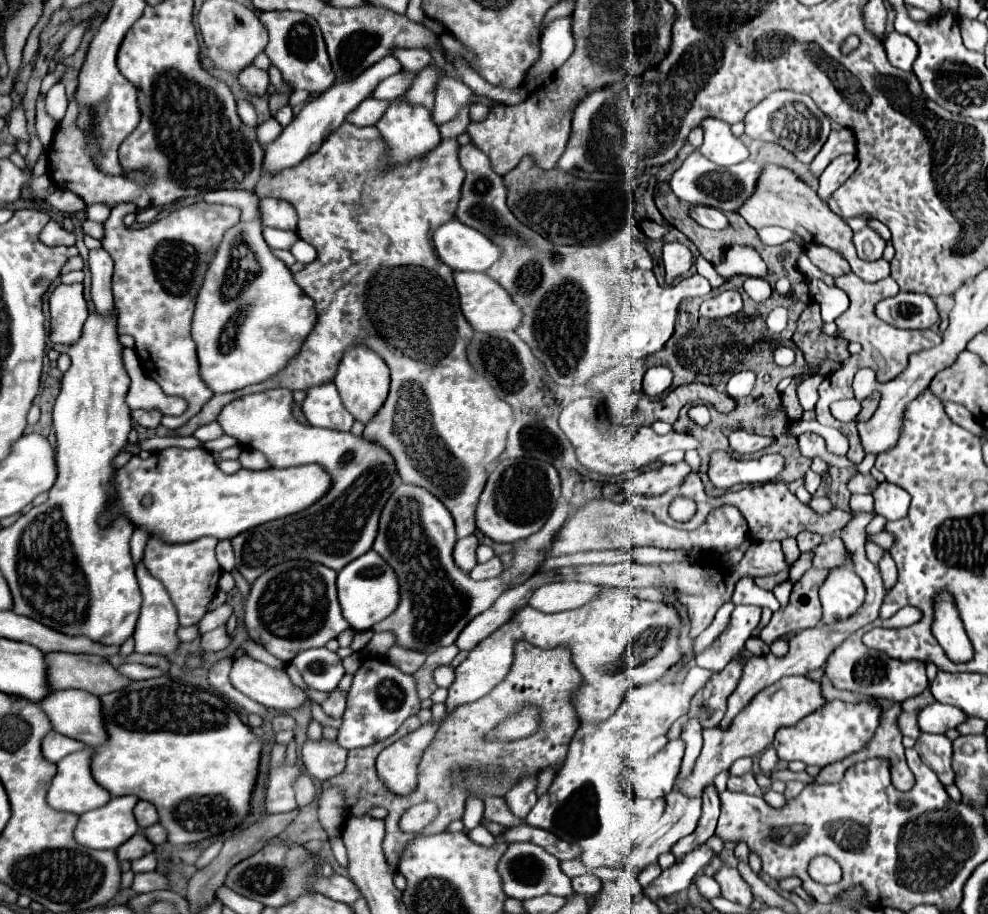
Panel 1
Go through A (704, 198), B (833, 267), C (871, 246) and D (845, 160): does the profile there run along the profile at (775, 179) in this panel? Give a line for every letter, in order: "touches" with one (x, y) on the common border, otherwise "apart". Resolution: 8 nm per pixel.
A: touches (753, 189)
B: touches (832, 249)
C: touches (858, 255)
D: touches (819, 196)

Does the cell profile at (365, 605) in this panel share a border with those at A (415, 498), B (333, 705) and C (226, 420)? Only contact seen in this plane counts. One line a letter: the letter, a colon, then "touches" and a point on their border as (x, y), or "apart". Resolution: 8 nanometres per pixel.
A: touches (397, 581)
B: apart
C: touches (354, 559)

